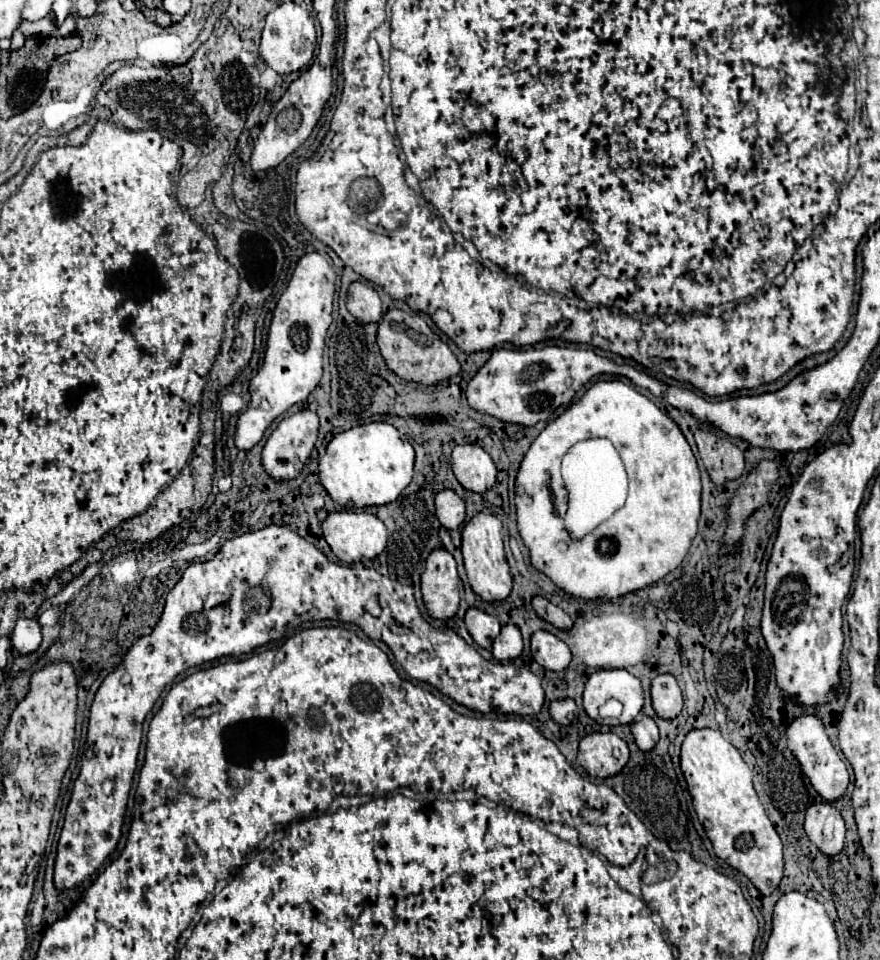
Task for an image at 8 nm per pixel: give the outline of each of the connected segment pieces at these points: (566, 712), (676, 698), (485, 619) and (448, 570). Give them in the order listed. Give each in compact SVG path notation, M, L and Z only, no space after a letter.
M561 699L561 701L551 701L549 713L555 723L559 725L569 725L573 715L575 715L575 701L573 699Z
M669 673L657 675L651 681L651 699L653 699L653 709L661 719L673 719L681 713L683 707L681 689L675 677Z
M473 607L465 613L465 625L473 641L483 649L491 649L491 643L501 631L501 624L493 615L487 615L485 611Z
M435 549L425 561L425 571L421 573L421 591L423 591L423 603L427 607L427 613L433 619L451 619L455 617L459 609L459 593L457 593L457 569L455 559L445 549Z

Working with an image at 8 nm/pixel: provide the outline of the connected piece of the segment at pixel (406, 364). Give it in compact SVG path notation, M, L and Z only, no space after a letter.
M391 309L383 315L379 323L379 331L377 331L377 345L389 369L407 381L433 385L437 381L457 375L461 369L453 351L439 339L439 335L431 331L425 319L419 315L405 313L401 309Z

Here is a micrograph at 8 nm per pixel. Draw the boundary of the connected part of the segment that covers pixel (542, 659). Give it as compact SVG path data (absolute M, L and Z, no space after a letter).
M535 631L530 640L533 659L549 669L549 671L563 671L571 663L569 647L549 631Z

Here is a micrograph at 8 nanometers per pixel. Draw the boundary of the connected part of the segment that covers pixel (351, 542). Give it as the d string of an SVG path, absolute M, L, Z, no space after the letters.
M335 511L329 513L323 521L323 537L329 543L331 551L345 563L363 563L375 559L387 545L387 527L385 523L371 513L355 513L355 511Z

